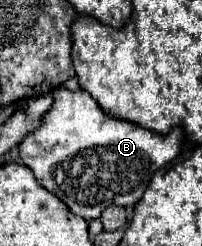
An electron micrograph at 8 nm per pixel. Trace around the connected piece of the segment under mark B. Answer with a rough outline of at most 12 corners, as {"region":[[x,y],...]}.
{"region":[[61,86],[19,144],[85,220],[137,204],[185,146]]}

